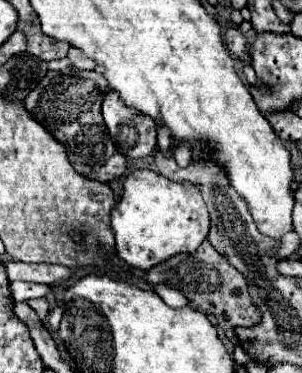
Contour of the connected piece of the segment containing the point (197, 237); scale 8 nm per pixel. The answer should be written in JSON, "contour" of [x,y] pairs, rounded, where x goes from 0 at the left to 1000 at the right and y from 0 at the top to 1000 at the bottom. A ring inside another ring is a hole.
{"contour":[[[450,456],[411,477],[397,542],[364,563],[391,686],[437,718],[483,724],[589,676],[642,676],[682,643],[695,579],[636,488],[570,488],[510,456]]]}

